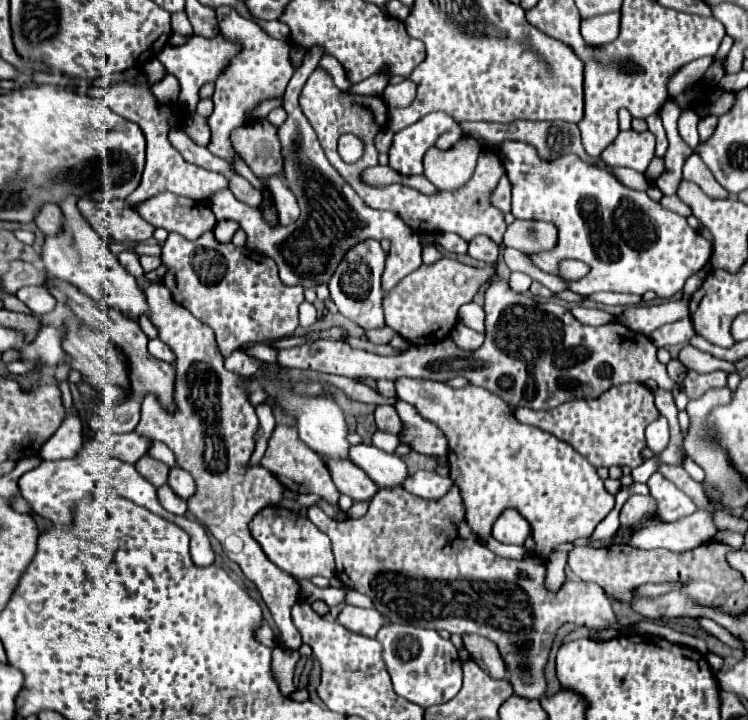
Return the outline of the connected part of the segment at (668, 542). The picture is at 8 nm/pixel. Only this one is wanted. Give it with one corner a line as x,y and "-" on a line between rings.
695,510
691,516
681,518
677,522
651,524
643,530
635,530
631,538
631,546
651,550
651,548
667,548
673,552
693,550
703,542
711,540
717,534
717,528
711,520
709,512

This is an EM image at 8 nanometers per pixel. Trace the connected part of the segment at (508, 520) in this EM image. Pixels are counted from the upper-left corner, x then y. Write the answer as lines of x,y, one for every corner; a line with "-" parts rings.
505,510
497,522
493,524
493,538
501,544
517,544
525,546
527,538
531,536
531,526
517,514
517,510

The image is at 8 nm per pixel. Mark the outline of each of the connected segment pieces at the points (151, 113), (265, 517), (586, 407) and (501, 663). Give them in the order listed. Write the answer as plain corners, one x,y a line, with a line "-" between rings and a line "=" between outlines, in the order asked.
141,70
137,74
137,82
121,82
121,86
109,86
105,90
105,102
107,106
117,112
119,116
133,120
139,124
139,128
143,130
145,138
147,138
147,164
145,164
145,172
141,178
139,188
129,194
125,198
125,206
139,206
141,202
163,194
163,192
173,192
177,196
185,196
193,202
207,202
213,194
217,194
219,190
227,190
229,188
229,180
223,174
213,174
211,170
205,170
201,166
189,164
187,160
183,160
183,156
171,146
169,142
169,130
173,130
173,126
183,126
185,122
185,110
179,104
161,104
157,102
157,98
151,94
151,86
147,80
147,74
=
267,506
251,520
249,528
253,538
261,544
263,552
271,558
271,562
283,572
291,574
295,580
309,580
313,576
335,576
335,562
329,538
301,514
295,514
281,506
=
624,383
619,386
609,388
607,392
603,392
599,398
593,400
569,400
553,410
527,410
527,408
517,408
515,410
515,418
523,424
533,424
545,432
551,432
553,436
557,436
563,442
569,442
569,446
573,446
581,456
585,456
595,468
611,468
611,466
629,466
629,468
637,468
639,464
643,464
643,448
647,446
645,442
645,428
653,422
657,416
657,410
654,402
653,391
642,383
=
469,634
463,638
463,644
465,644
465,650
469,652
469,656
473,658
473,662
477,662
489,676
507,678
509,670
505,666
505,660
501,658
497,646
491,640

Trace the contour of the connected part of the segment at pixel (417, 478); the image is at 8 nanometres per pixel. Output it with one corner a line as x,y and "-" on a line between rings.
427,470
415,472
403,484
403,488
407,492
417,494
417,496
431,496
431,500
445,496
451,486
453,486
453,482
449,478
441,478
435,472
427,472

